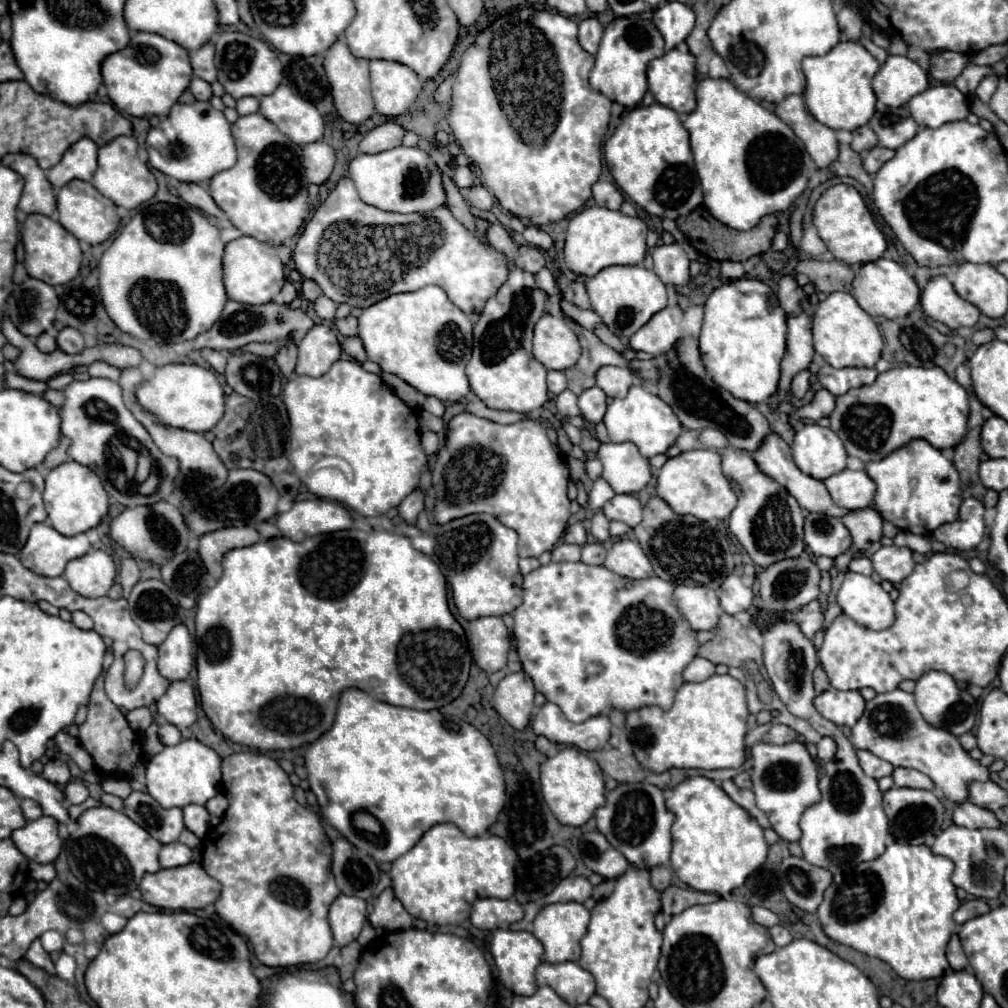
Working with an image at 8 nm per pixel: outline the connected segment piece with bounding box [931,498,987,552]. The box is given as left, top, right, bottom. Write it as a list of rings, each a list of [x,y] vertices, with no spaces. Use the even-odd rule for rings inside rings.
[[[965,498],[961,504],[959,518],[953,524],[943,524],[931,532],[931,538],[943,542],[947,548],[965,552],[977,548],[987,536],[985,528],[985,506],[977,498]]]

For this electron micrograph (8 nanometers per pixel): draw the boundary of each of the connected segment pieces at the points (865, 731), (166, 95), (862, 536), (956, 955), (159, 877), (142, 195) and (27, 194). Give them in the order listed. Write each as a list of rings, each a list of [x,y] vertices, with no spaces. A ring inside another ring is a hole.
[[[901,688],[877,694],[873,700],[867,702],[863,716],[851,728],[851,744],[859,750],[873,752],[893,766],[915,768],[927,774],[943,792],[943,796],[953,804],[967,802],[971,782],[987,782],[991,778],[989,766],[973,760],[969,752],[959,744],[957,736],[953,736],[949,730],[925,722],[915,704],[915,696],[903,692]]]
[[[135,32],[127,48],[103,60],[101,74],[103,84],[109,90],[109,98],[113,100],[117,110],[137,118],[169,116],[171,108],[177,104],[177,100],[193,80],[189,52],[177,42],[151,32]]]
[[[873,508],[851,512],[849,516],[843,516],[841,522],[849,528],[853,544],[859,550],[867,550],[873,542],[879,542],[883,538],[883,518]]]
[[[953,936],[951,942],[949,942],[947,960],[949,960],[949,964],[951,964],[953,970],[965,970],[967,968],[967,956],[965,956],[965,952],[963,952],[961,942],[959,942],[957,936]]]
[[[191,862],[191,864],[185,864],[181,868],[169,868],[169,870],[143,876],[143,880],[139,884],[139,890],[141,890],[145,902],[149,902],[151,906],[157,906],[157,908],[187,910],[187,912],[201,910],[201,908],[217,902],[217,898],[221,894],[221,884],[217,880],[213,880],[203,870],[201,864],[193,864]],[[169,870],[175,870],[175,872],[169,872]]]
[[[119,136],[117,140],[109,142],[105,148],[99,148],[99,166],[91,178],[91,184],[107,198],[111,198],[117,206],[133,210],[143,202],[151,200],[157,192],[157,180],[147,168],[145,162],[137,158],[137,142],[131,136]]]
[[[7,154],[1,164],[15,170],[25,180],[19,210],[23,210],[25,214],[55,214],[57,200],[53,194],[53,186],[47,182],[45,172],[37,166],[35,158],[31,158],[29,154]]]

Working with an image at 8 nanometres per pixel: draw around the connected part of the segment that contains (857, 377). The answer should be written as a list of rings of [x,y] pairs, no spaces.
[[[825,364],[819,370],[819,382],[823,388],[827,388],[833,396],[841,396],[849,392],[851,388],[861,388],[869,386],[875,382],[879,372],[875,368],[833,368]]]

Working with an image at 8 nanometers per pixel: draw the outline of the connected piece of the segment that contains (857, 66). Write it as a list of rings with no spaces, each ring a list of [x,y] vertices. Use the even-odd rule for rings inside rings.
[[[839,42],[825,56],[811,56],[803,60],[803,72],[807,78],[805,104],[809,112],[825,126],[833,130],[857,130],[865,126],[875,112],[875,94],[871,80],[879,70],[879,62],[859,42]]]

